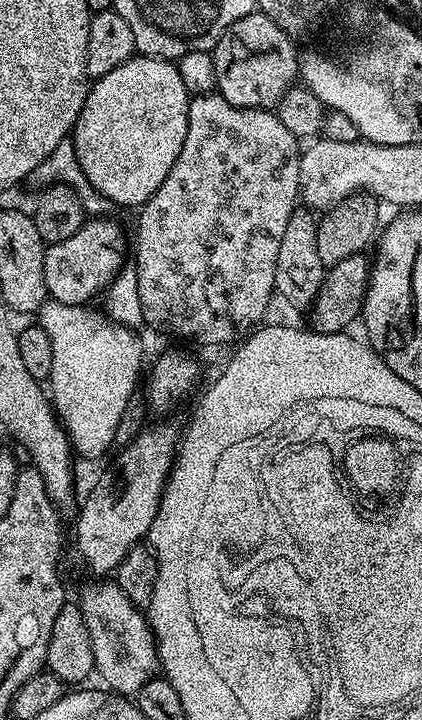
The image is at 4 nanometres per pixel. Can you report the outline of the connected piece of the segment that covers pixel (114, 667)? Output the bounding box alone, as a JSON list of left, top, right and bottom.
[78,582,158,694]

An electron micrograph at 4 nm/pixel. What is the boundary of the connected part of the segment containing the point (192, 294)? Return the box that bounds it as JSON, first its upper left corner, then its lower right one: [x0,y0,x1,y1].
[136,94,298,344]

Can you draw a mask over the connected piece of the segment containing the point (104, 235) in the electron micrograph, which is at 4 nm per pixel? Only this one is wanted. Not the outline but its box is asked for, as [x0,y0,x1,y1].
[44,219,122,305]

